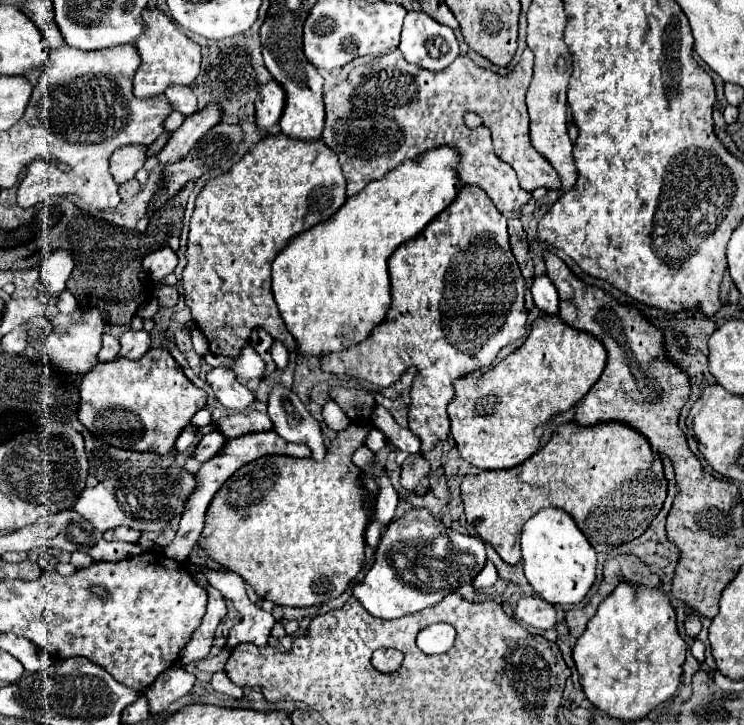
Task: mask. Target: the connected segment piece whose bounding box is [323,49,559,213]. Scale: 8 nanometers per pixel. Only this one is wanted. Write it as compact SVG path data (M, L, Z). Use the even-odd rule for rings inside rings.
M393 49L367 65L355 67L343 83L325 93L327 119L323 143L339 157L347 179L347 195L353 197L369 181L385 177L387 171L395 169L405 159L423 155L437 145L451 145L459 149L459 179L467 185L479 185L501 213L521 209L531 199L529 191L535 187L557 189L557 171L533 149L529 141L525 93L532 76L531 49L523 51L509 75L491 73L491 69L479 67L467 55L459 55L443 71L425 71L407 63L399 49ZM503 103L507 103L507 107L510 105L510 110L505 110ZM467 111L481 115L485 127L469 129L465 121L461 121Z

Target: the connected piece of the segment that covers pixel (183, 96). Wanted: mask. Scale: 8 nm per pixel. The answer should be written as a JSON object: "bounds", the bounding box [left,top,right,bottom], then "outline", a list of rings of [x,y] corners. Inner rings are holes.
{"bounds":[165,85,199,115],"outline":[[[171,85],[165,89],[165,97],[171,103],[173,109],[181,111],[183,115],[193,115],[199,107],[197,107],[197,97],[191,91],[191,87],[185,85]]]}

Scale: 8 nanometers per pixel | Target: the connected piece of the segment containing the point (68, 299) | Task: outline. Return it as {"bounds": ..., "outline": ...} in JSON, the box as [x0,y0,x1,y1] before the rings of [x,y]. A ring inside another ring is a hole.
{"bounds":[57,289,77,313],"outline":[[[65,289],[61,295],[59,295],[59,303],[57,303],[59,311],[61,313],[73,313],[77,309],[77,299]]]}

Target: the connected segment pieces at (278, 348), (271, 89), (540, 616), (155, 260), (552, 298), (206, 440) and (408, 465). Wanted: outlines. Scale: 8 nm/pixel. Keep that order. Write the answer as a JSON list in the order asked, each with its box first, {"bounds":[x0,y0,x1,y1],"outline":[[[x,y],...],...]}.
[{"bounds":[271,341,289,371],"outline":[[[279,341],[273,343],[273,347],[271,347],[271,356],[277,369],[283,371],[283,369],[287,367],[289,352],[283,347],[283,343],[279,343]]]},{"bounds":[255,81,285,129],"outline":[[[269,81],[261,87],[261,93],[255,101],[255,113],[257,113],[257,125],[261,129],[269,129],[275,125],[275,121],[281,119],[285,105],[285,89],[277,85],[277,81]]]},{"bounds":[515,595,557,629],"outline":[[[533,595],[519,599],[515,615],[519,621],[523,621],[535,629],[553,629],[557,625],[555,607]]]},{"bounds":[143,247,179,281],"outline":[[[163,247],[163,249],[155,251],[155,253],[151,253],[149,257],[145,257],[143,269],[145,269],[155,281],[159,281],[159,279],[163,279],[165,275],[173,273],[175,267],[177,267],[177,263],[179,263],[179,261],[177,261],[177,255],[173,253],[173,249],[171,249],[171,247]]]},{"bounds":[531,277,559,315],"outline":[[[535,277],[533,279],[533,287],[531,287],[535,305],[547,313],[547,315],[557,315],[559,311],[559,297],[557,297],[557,289],[555,285],[549,281],[549,277]]]},{"bounds":[195,431,227,463],"outline":[[[211,431],[211,433],[207,433],[207,435],[201,439],[201,443],[197,445],[195,457],[197,457],[201,463],[205,463],[205,461],[209,461],[211,457],[215,457],[215,455],[225,447],[225,443],[227,443],[227,437],[225,437],[225,435],[221,435],[221,433],[217,433],[217,431]]]},{"bounds":[401,455,429,491],"outline":[[[409,455],[403,465],[401,465],[401,485],[407,491],[415,491],[415,487],[419,485],[419,481],[429,473],[429,461],[421,455]]]}]

